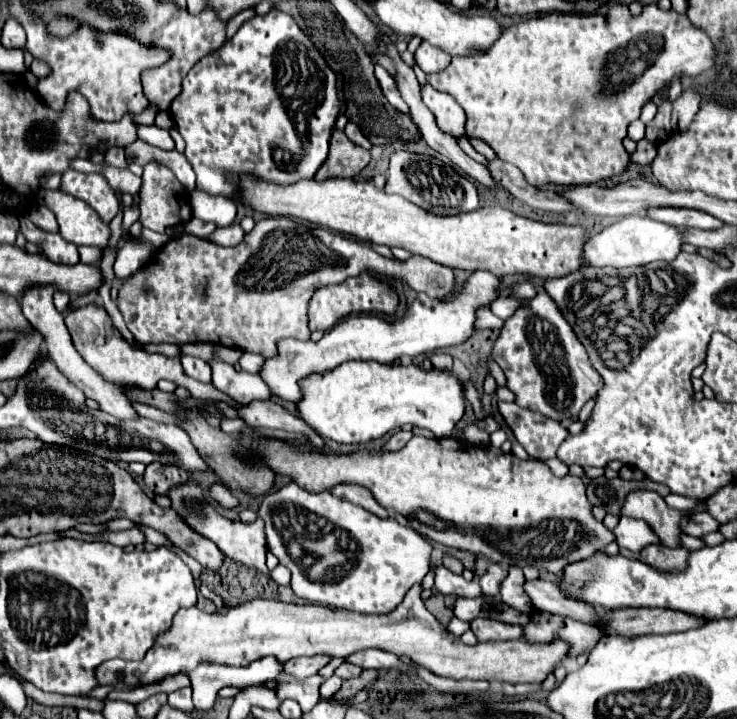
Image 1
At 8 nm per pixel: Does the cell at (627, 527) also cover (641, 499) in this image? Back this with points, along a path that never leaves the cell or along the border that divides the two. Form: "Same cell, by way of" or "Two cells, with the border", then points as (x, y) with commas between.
Two cells, with the border (622, 515), (629, 516), (635, 519), (640, 519), (646, 522), (646, 524), (654, 531), (654, 534), (658, 536), (658, 538), (660, 539), (660, 543)

